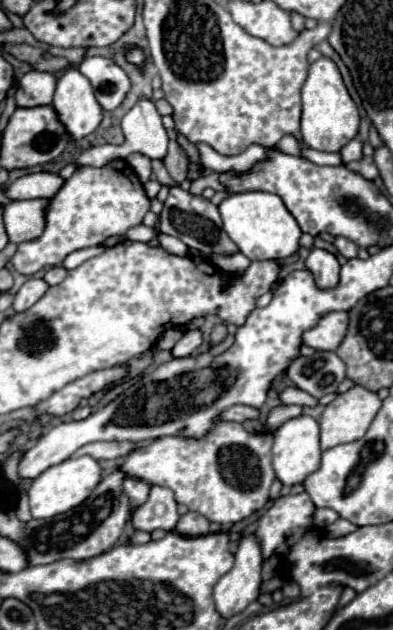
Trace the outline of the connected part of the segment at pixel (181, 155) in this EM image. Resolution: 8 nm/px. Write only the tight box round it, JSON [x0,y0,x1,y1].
[163,140,189,184]

